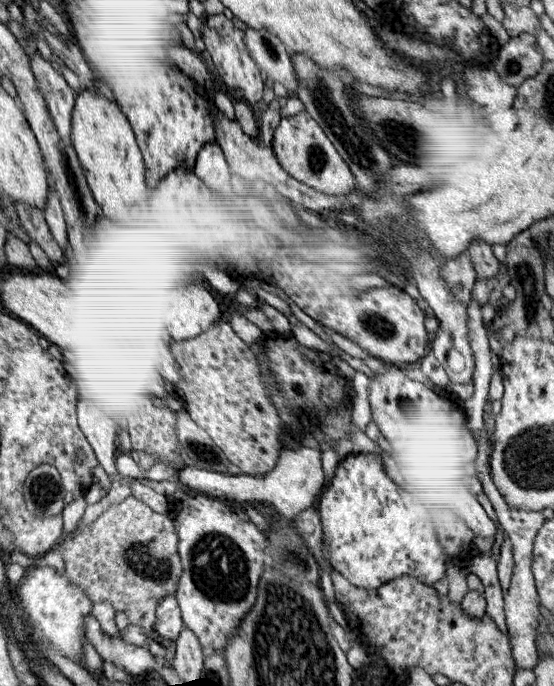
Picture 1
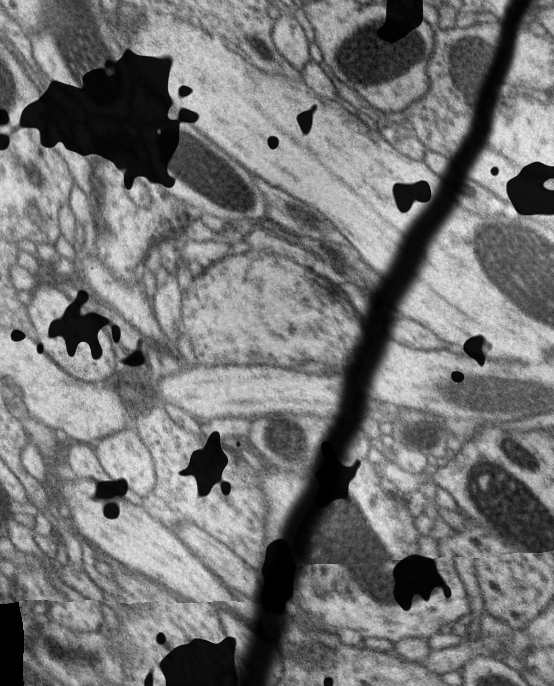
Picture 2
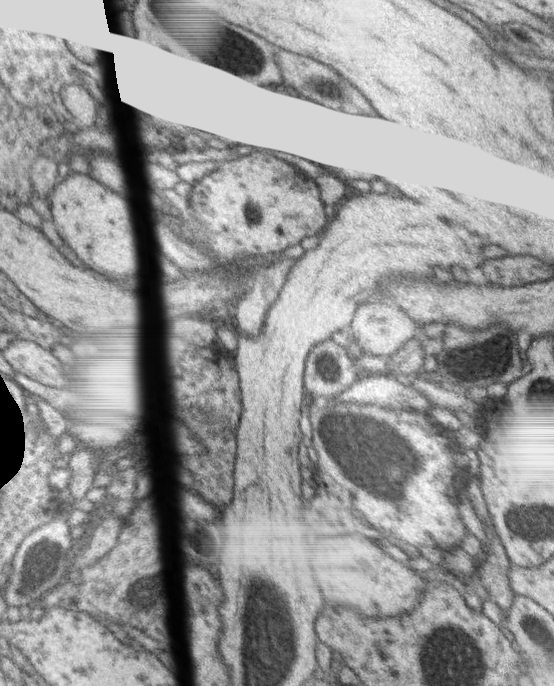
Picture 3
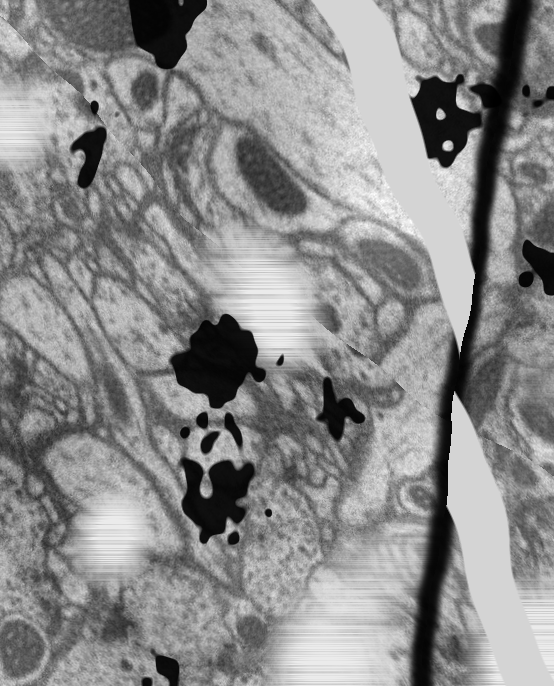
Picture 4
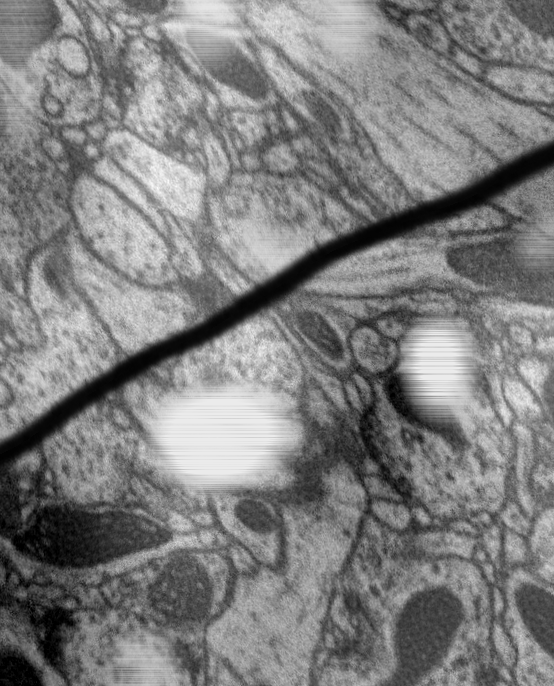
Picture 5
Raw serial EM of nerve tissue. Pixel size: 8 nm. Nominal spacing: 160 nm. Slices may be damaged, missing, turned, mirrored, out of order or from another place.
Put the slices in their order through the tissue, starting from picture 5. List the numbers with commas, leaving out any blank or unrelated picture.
5, 2, 3, 4, 1

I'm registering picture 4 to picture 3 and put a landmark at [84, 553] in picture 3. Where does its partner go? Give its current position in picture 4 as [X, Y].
[58, 643]

